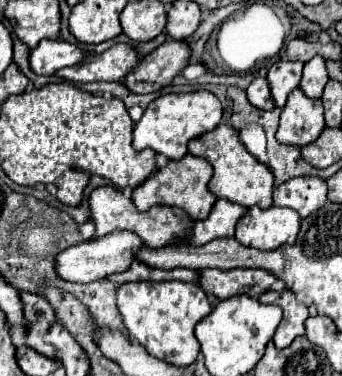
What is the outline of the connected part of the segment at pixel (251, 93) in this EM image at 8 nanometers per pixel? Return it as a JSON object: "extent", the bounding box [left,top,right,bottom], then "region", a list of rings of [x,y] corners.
{"extent":[246,78,276,110],"region":[[[254,78],[252,84],[246,88],[246,96],[260,110],[272,110],[272,108],[276,108],[266,78]]]}

